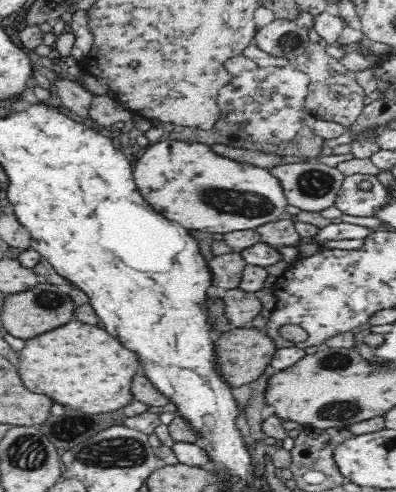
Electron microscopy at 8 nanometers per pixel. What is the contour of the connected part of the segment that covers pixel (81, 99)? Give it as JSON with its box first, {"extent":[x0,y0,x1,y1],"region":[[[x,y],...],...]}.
{"extent":[53,76,93,122],"region":[[[57,76],[53,82],[57,87],[55,99],[57,103],[66,106],[75,117],[87,122],[87,112],[93,95],[81,86],[79,81],[71,81]]]}

